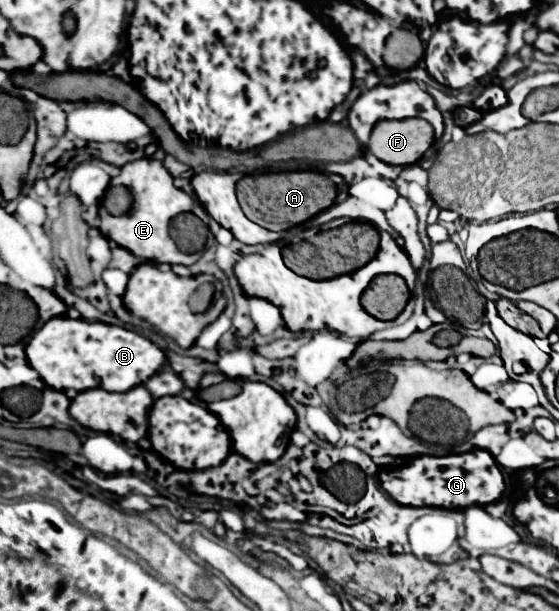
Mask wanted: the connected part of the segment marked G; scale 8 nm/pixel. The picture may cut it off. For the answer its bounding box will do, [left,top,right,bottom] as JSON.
[377,449,505,509]

